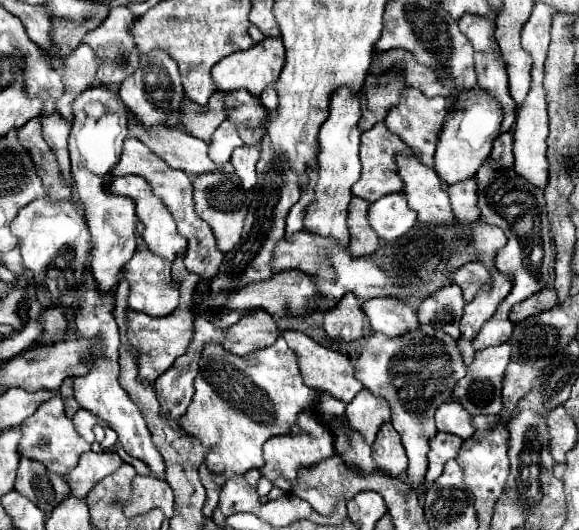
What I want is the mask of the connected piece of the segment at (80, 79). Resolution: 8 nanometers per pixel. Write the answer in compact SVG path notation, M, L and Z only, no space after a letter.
M80 43L72 55L64 59L64 65L60 69L62 83L64 83L64 95L56 101L58 113L72 121L72 101L86 89L94 87L94 75L100 61L96 59L92 47L86 43Z

